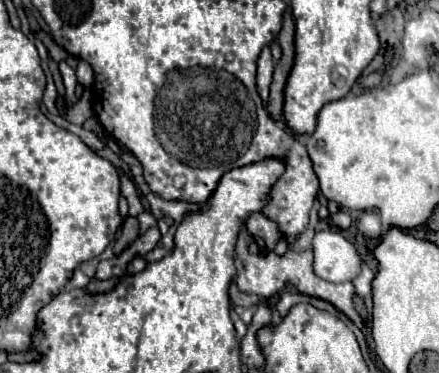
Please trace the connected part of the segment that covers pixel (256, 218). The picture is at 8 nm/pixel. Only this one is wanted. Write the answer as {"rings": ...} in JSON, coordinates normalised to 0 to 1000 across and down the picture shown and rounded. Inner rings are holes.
{"rings":[[[595,568],[567,579],[563,617],[576,627],[576,638],[595,643],[604,654],[604,665],[613,665],[613,670],[622,670],[640,638],[640,617],[636,617],[631,595],[622,595],[617,584],[608,584]]]}

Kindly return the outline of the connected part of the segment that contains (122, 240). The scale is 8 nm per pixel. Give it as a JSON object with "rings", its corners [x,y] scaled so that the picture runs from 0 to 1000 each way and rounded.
{"rings":[[[289,579],[285,595],[280,595],[280,617],[276,617],[271,638],[262,643],[257,676],[262,681],[276,681],[312,633],[317,633],[317,590],[308,579]]]}

